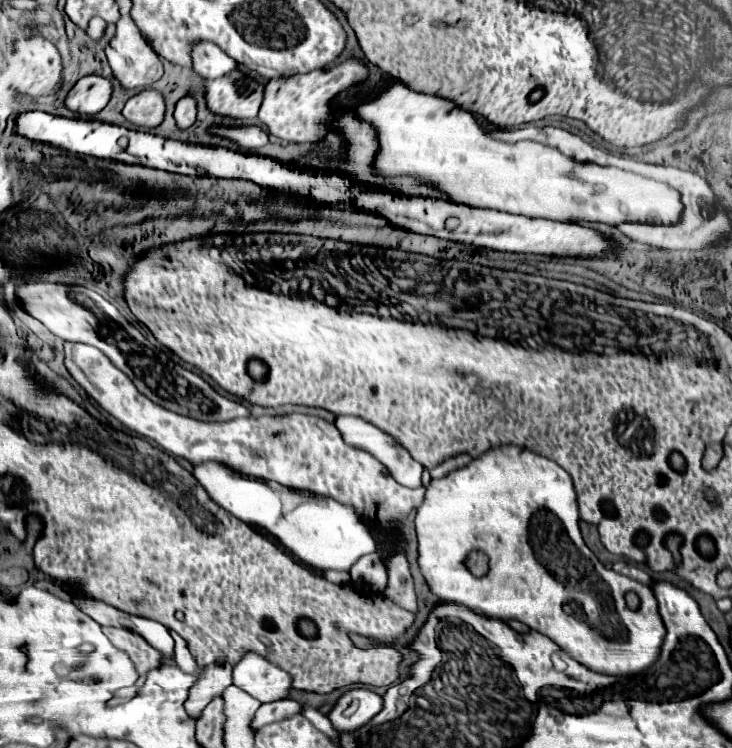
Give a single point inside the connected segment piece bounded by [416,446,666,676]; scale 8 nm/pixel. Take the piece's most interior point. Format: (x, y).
(520, 508)

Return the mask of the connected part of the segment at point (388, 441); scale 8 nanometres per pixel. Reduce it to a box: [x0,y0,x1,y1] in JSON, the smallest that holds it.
[336,416,422,488]

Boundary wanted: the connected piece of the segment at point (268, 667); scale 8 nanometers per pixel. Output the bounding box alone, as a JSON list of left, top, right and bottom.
[234,652,292,704]

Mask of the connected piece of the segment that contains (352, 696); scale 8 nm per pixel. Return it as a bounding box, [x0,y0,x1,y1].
[328,688,382,732]

